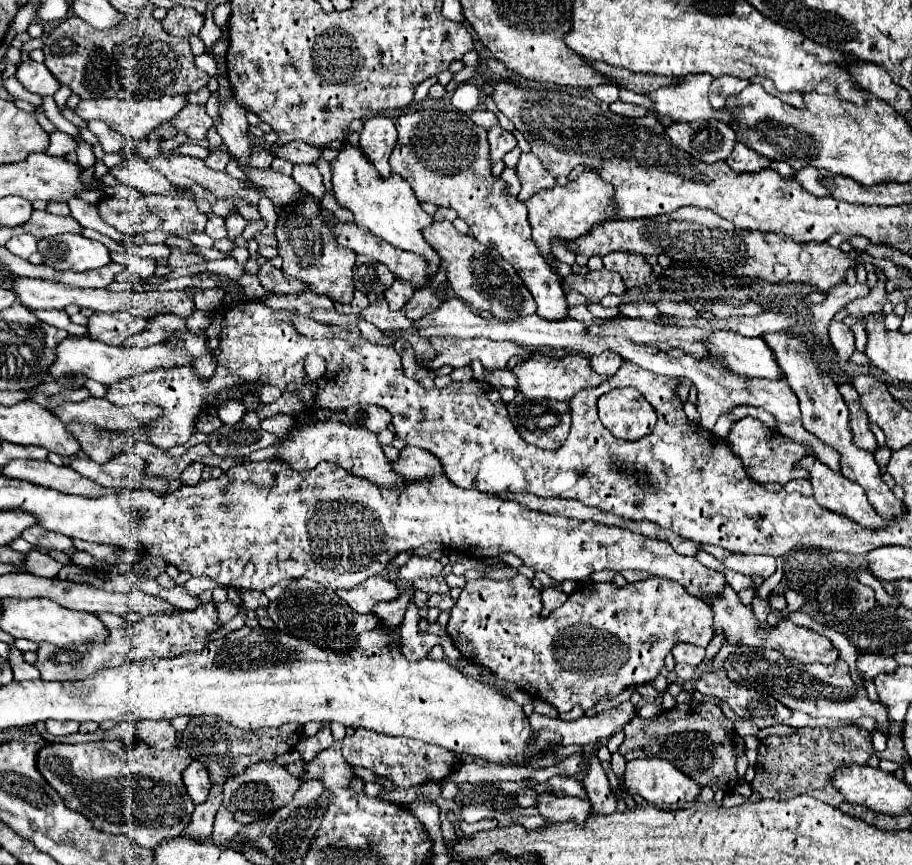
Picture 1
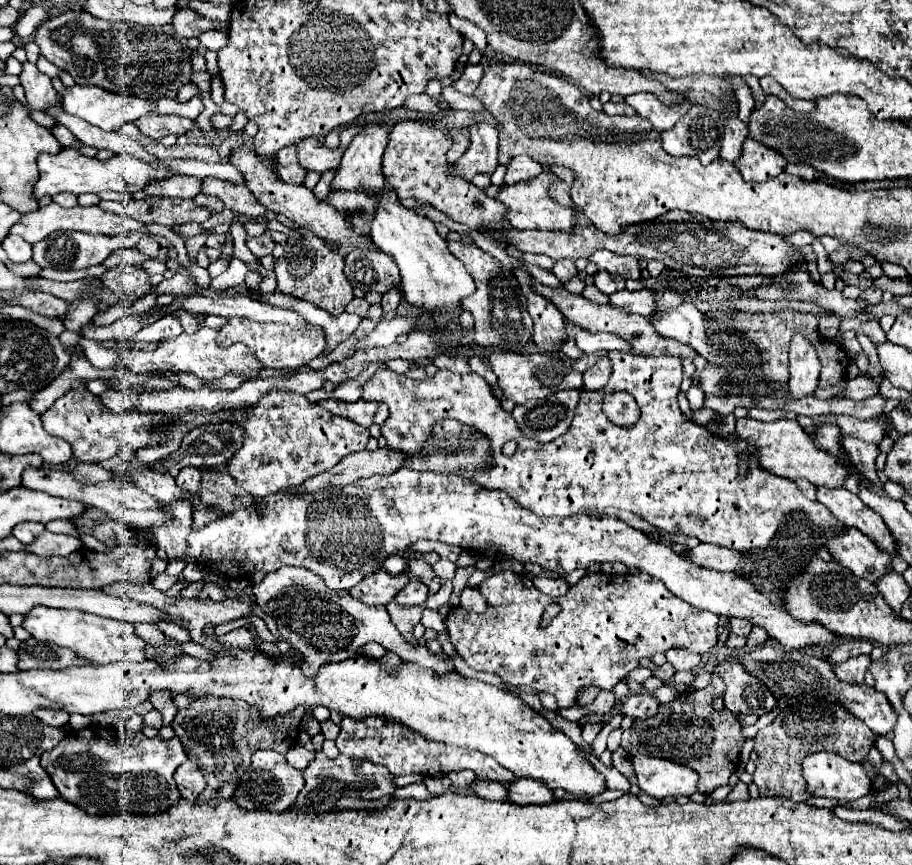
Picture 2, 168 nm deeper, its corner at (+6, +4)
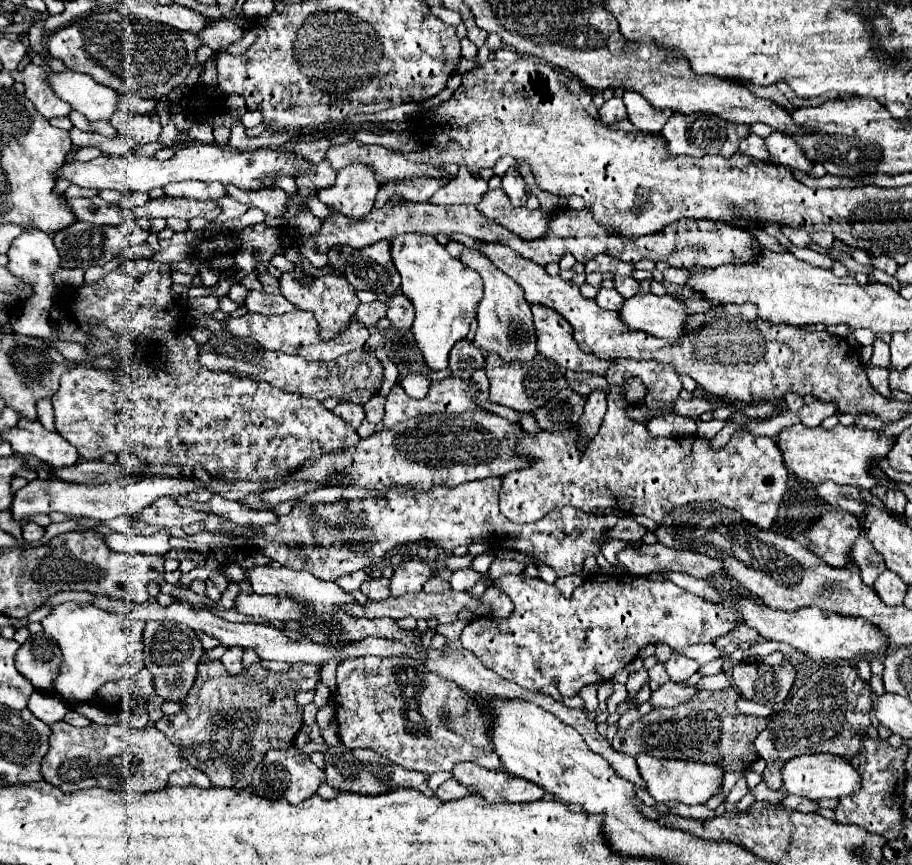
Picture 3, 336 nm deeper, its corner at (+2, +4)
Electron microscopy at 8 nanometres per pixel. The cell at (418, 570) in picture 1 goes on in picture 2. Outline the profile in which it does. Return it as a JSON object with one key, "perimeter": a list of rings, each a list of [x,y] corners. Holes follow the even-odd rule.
{"perimeter":[[[439,560],[439,562],[435,562],[433,566],[433,572],[439,576],[439,578],[443,578],[443,580],[449,580],[449,578],[453,578],[453,574],[455,574],[455,570],[457,570],[457,566],[453,564],[453,562],[449,562],[449,560]]]}

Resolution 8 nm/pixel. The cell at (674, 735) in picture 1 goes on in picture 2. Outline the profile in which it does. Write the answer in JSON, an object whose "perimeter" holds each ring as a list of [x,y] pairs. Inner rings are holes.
{"perimeter":[[[719,676],[711,678],[711,684],[703,690],[689,690],[677,696],[669,704],[661,704],[659,712],[647,720],[633,720],[633,726],[623,732],[621,748],[627,750],[629,756],[645,754],[663,760],[673,760],[677,764],[689,766],[699,774],[697,790],[701,794],[709,794],[719,786],[729,782],[729,776],[735,772],[739,762],[739,752],[743,746],[741,726],[733,712],[723,710],[715,712],[711,702],[717,694],[725,690],[725,684]]]}

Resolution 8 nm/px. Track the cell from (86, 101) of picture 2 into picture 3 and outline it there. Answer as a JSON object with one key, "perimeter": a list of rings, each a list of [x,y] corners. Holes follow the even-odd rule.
{"perimeter":[[[65,70],[61,74],[47,74],[47,84],[61,100],[69,102],[73,110],[85,114],[89,122],[109,120],[117,110],[117,100],[121,96],[119,92],[97,84],[91,76],[77,74],[73,70]]]}

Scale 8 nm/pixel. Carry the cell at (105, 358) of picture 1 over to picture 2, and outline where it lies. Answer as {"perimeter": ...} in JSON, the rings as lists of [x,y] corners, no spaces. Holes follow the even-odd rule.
{"perimeter":[[[207,326],[199,328],[195,334],[181,334],[177,338],[167,338],[157,344],[155,350],[131,350],[121,354],[121,364],[117,368],[127,368],[135,374],[145,374],[145,372],[155,372],[155,370],[175,370],[175,372],[189,372],[195,374],[203,380],[215,380],[221,378],[223,374],[235,372],[235,374],[245,374],[245,376],[255,376],[261,370],[261,364],[255,360],[255,356],[245,348],[243,344],[233,344],[231,348],[219,348],[215,342],[217,330],[211,330]]]}

